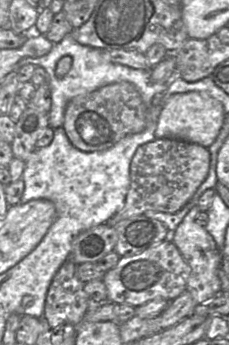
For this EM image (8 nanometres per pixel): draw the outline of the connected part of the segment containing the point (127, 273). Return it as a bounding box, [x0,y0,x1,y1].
[103,240,189,308]

